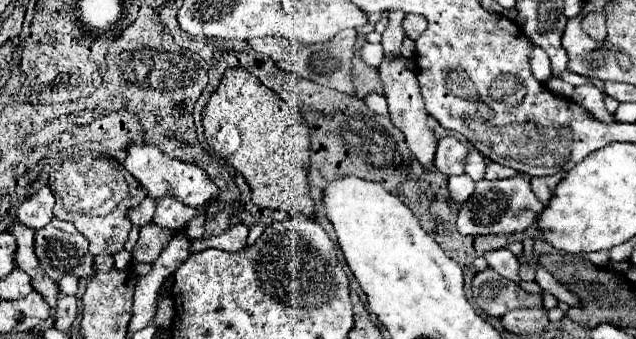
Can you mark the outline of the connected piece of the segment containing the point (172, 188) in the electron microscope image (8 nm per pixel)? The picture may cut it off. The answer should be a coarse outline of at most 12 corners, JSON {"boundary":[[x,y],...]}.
{"boundary":[[129,144],[123,166],[151,198],[203,208],[219,196],[205,170]]}

